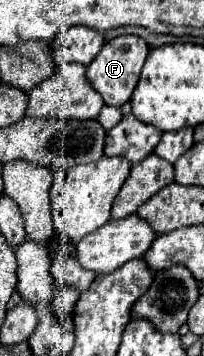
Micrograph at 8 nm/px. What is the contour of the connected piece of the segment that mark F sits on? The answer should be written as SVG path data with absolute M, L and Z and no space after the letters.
M134 34L118 36L118 38L112 38L110 42L104 44L104 48L98 52L98 56L88 66L86 78L96 88L96 92L102 94L102 98L104 98L106 104L122 106L124 102L130 100L130 96L132 96L132 92L134 92L134 88L138 84L142 66L146 62L148 50L150 50L150 46L144 42L144 38L134 36Z

